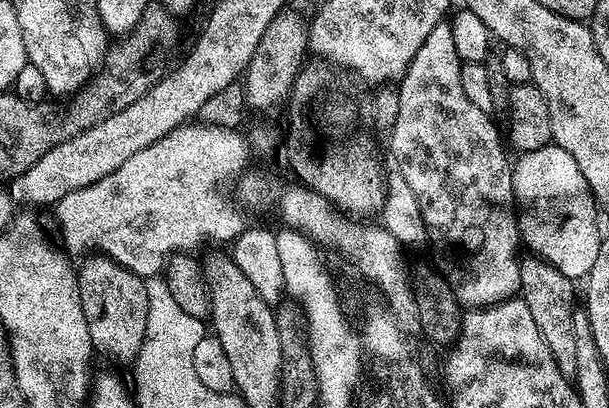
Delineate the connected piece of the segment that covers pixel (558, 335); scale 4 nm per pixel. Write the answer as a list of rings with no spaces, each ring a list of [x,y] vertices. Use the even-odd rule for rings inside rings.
[[[527,259],[519,263],[521,268],[520,296],[528,305],[528,312],[531,313],[540,336],[548,344],[548,350],[552,352],[560,374],[572,382],[576,376],[576,336],[573,327],[576,303],[574,303],[573,279],[569,275],[560,273],[553,266],[547,265],[541,259]]]

